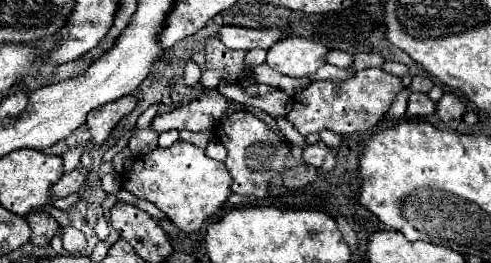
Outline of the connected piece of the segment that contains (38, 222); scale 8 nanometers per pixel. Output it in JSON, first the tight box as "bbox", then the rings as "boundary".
{"bbox":[25,211,61,247],"boundary":[[[33,211],[25,219],[31,227],[31,243],[39,247],[47,247],[53,235],[57,235],[57,231],[61,229],[61,225],[49,213],[43,213],[43,211]]]}

